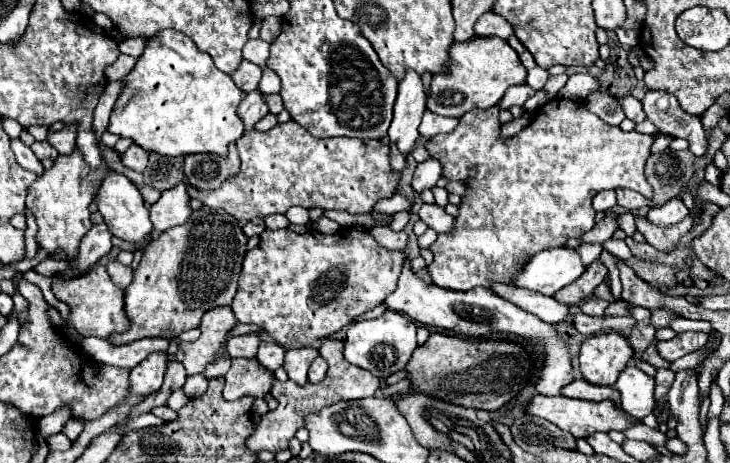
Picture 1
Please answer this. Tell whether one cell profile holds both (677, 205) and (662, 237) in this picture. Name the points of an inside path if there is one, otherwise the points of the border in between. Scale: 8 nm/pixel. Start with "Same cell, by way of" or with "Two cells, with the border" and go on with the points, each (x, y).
Two cells, with the border (645, 218), (651, 224), (656, 224), (658, 227), (661, 228), (666, 228), (673, 227), (675, 224), (681, 223), (685, 219), (685, 217), (689, 215)

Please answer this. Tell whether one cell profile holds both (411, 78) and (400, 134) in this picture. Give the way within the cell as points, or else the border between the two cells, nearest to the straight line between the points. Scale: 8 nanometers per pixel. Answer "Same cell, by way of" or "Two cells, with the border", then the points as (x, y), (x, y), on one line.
Same cell, by way of (401, 122)

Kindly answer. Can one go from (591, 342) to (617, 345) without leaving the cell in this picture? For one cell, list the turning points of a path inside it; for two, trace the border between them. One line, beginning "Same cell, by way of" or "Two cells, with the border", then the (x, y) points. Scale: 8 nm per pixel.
Same cell, by way of (604, 342)

